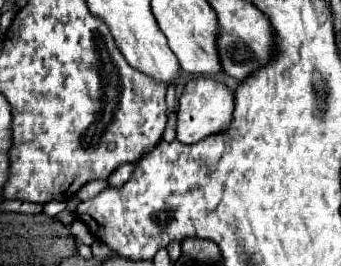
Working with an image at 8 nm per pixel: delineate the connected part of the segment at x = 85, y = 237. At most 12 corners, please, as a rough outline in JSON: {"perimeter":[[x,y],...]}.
{"perimeter":[[79,219],[73,221],[73,235],[81,243],[95,241],[89,227]]}

